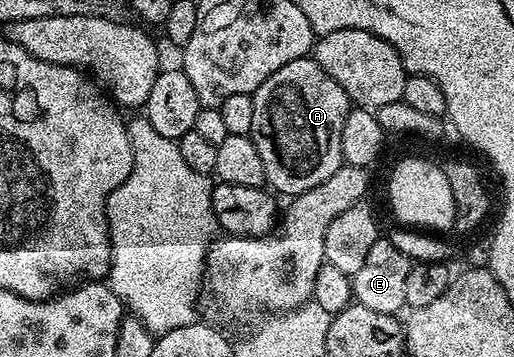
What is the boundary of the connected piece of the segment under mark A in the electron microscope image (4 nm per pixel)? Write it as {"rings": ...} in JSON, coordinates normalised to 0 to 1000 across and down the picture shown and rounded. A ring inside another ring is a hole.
{"rings":[[[595,162],[558,174],[551,196],[535,196],[535,207],[527,207],[527,218],[519,218],[519,230],[512,230],[512,241],[504,241],[500,255],[490,261],[490,275],[496,342],[488,389],[504,420],[504,443],[512,443],[516,501],[533,541],[549,538],[554,555],[580,549],[621,521],[621,510],[636,510],[636,499],[644,499],[644,487],[663,471],[663,378],[683,286],[667,241],[660,241],[652,218],[638,213],[615,168]]]}

